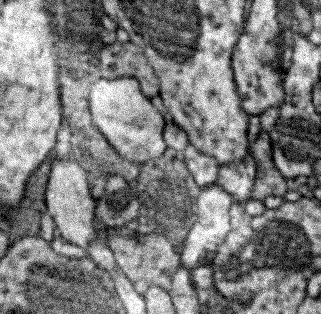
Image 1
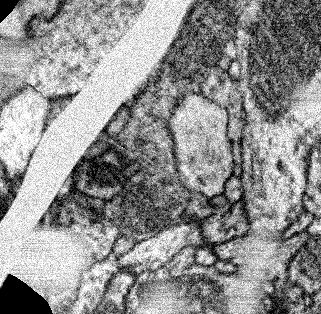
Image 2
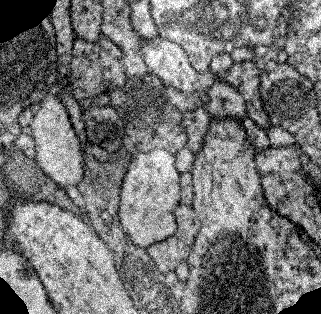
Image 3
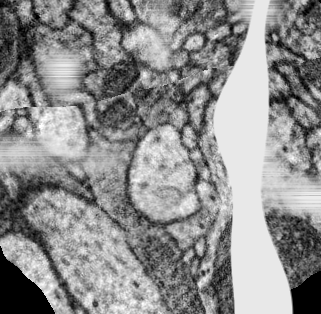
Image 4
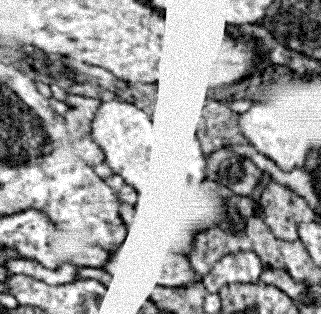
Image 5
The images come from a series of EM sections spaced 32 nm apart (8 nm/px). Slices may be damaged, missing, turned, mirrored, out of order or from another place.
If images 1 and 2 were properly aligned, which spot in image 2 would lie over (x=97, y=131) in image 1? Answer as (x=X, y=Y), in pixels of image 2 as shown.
(x=166, y=134)

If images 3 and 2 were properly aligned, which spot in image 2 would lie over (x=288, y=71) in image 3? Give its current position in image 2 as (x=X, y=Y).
(x=316, y=286)

